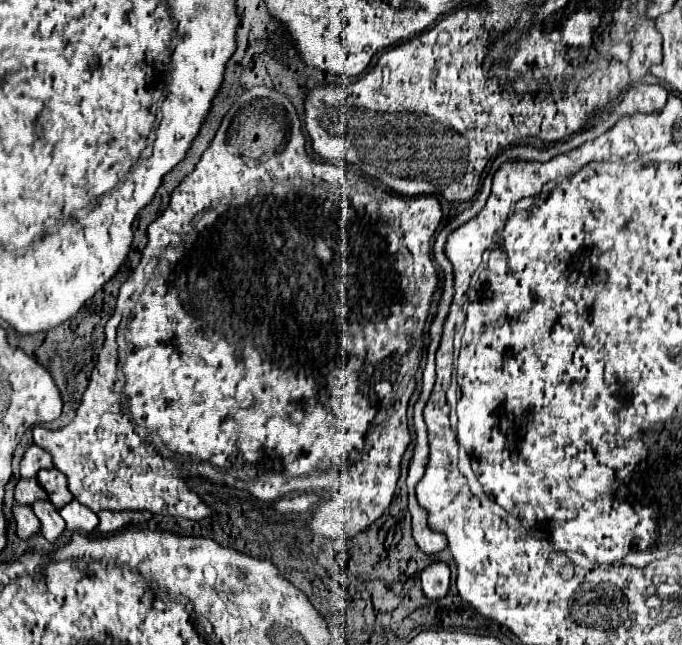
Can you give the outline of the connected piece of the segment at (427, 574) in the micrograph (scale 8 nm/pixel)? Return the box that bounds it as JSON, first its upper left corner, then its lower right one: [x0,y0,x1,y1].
[421,562,449,600]

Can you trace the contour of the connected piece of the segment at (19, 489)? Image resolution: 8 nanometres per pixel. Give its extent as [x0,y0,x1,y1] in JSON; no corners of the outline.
[15,478,47,504]

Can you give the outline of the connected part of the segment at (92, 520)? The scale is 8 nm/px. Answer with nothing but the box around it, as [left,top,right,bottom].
[59,500,99,534]

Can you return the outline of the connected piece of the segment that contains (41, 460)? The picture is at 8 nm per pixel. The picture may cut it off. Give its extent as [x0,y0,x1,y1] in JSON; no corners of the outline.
[21,444,53,478]

